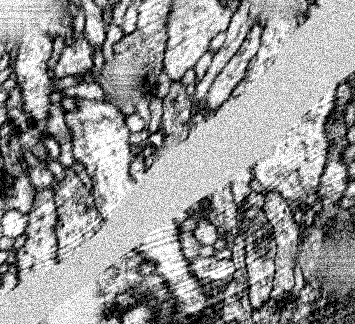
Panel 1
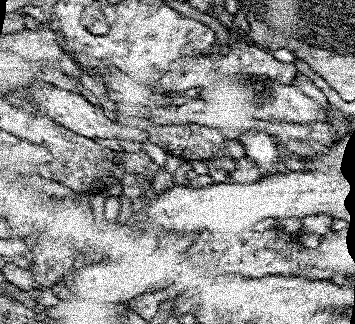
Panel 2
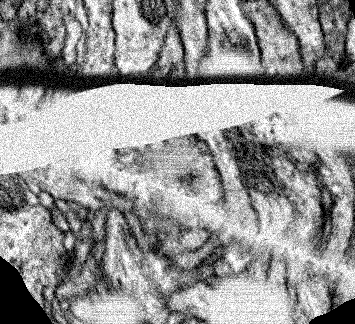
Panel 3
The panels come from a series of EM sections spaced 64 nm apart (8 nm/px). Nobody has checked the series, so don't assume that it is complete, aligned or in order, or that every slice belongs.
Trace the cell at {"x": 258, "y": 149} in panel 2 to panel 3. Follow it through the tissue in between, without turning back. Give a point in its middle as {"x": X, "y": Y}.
{"x": 235, "y": 261}

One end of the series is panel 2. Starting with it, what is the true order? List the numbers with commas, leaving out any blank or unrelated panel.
2, 1, 3

